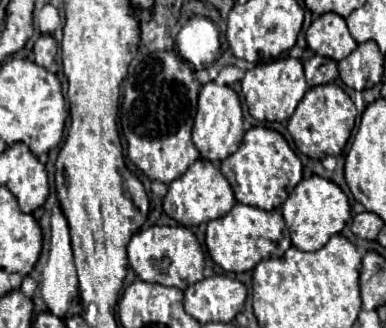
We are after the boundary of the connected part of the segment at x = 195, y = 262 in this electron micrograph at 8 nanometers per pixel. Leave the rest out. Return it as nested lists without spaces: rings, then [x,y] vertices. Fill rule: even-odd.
[[[152,226],[148,230],[140,230],[132,236],[128,242],[128,260],[134,272],[144,280],[144,282],[158,282],[162,286],[176,286],[180,290],[186,290],[188,286],[200,282],[204,276],[204,254],[200,248],[198,238],[194,232],[186,226]],[[170,258],[170,268],[168,274],[160,274],[154,268],[156,260]]]

